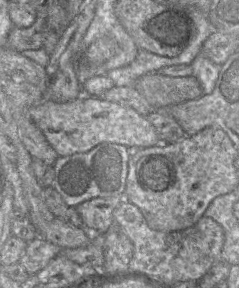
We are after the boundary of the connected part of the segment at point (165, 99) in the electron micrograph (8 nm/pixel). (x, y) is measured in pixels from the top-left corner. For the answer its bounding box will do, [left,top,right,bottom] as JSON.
[132,72,203,111]

